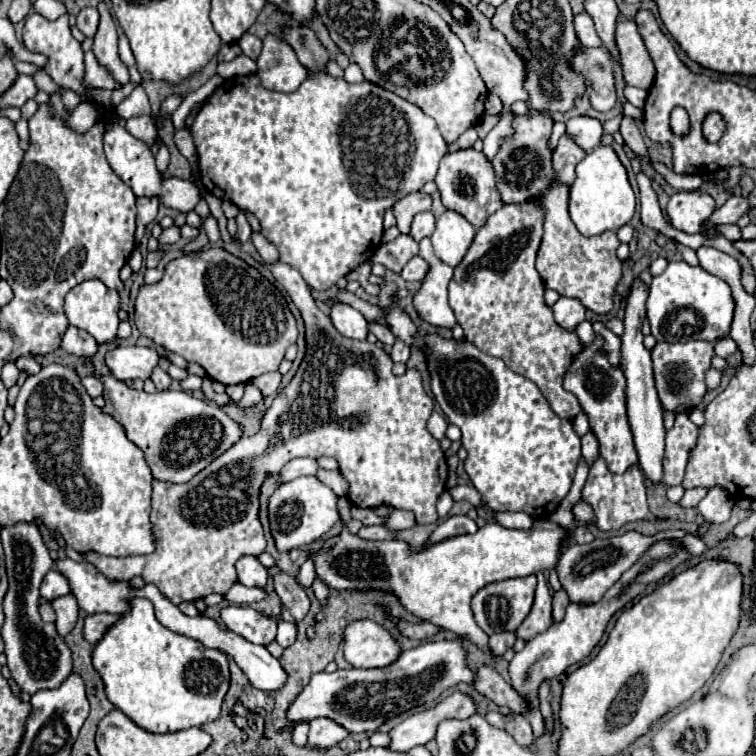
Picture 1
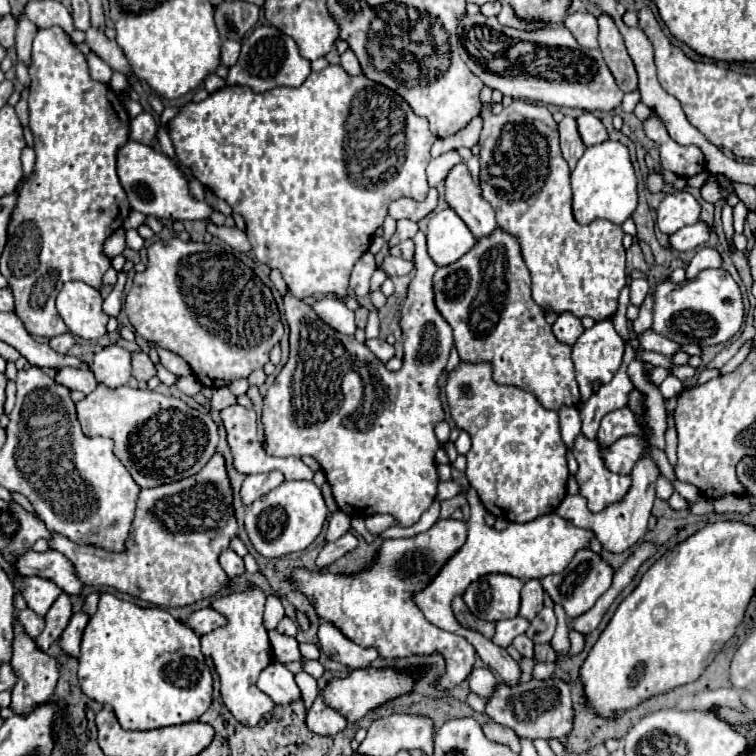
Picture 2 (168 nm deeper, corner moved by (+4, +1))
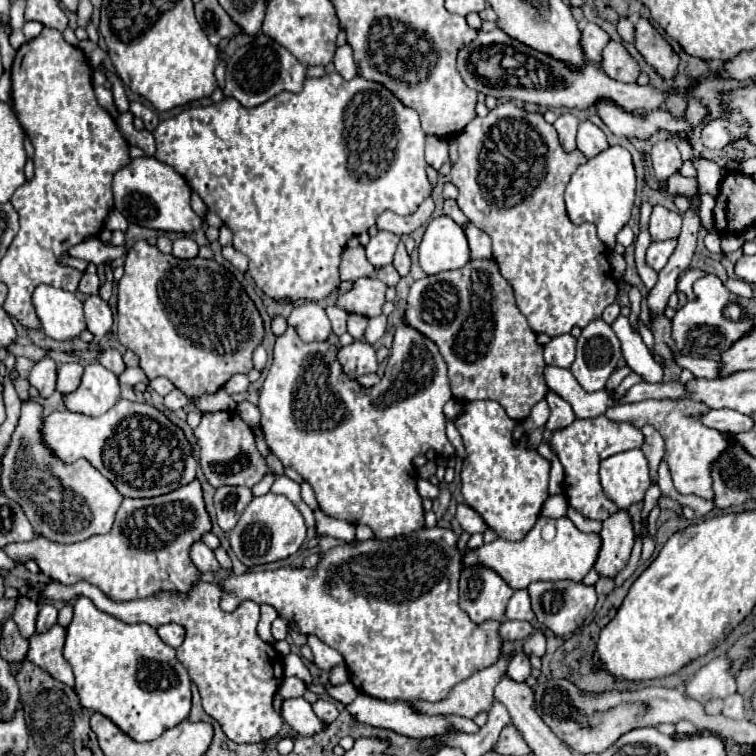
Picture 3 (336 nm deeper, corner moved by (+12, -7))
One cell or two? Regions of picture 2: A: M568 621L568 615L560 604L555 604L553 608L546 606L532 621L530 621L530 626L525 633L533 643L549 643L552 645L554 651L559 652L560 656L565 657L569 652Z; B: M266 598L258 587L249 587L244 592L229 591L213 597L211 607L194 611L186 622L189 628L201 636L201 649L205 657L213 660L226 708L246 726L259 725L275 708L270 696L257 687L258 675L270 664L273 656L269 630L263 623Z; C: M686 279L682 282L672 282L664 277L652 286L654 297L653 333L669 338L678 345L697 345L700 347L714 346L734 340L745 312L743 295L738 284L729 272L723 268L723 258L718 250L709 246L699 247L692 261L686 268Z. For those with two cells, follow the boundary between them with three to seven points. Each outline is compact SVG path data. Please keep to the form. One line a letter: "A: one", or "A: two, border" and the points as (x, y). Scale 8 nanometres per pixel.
A: two, border (553, 608), (556, 627), (549, 642)
B: two, border (210, 607), (217, 609), (227, 619), (227, 623), (205, 633), (201, 637)
C: two, border (722, 267), (702, 269), (694, 277), (686, 279)

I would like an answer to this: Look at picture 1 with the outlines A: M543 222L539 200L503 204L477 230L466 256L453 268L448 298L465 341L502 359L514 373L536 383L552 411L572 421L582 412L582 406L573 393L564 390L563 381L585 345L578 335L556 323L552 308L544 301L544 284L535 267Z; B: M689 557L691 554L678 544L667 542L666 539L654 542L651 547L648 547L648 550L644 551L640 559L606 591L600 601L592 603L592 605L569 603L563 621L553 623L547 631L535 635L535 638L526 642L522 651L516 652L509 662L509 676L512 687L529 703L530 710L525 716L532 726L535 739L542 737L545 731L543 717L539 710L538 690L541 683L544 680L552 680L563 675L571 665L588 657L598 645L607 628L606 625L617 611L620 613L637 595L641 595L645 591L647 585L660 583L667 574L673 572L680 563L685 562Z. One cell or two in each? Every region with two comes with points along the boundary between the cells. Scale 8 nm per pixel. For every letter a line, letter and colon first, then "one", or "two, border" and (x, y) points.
A: one
B: one

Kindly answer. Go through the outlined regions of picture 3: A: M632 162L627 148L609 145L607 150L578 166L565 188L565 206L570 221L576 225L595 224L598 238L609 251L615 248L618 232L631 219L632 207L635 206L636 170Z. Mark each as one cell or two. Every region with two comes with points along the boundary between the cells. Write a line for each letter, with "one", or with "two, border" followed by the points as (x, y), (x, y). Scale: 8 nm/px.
A: one

